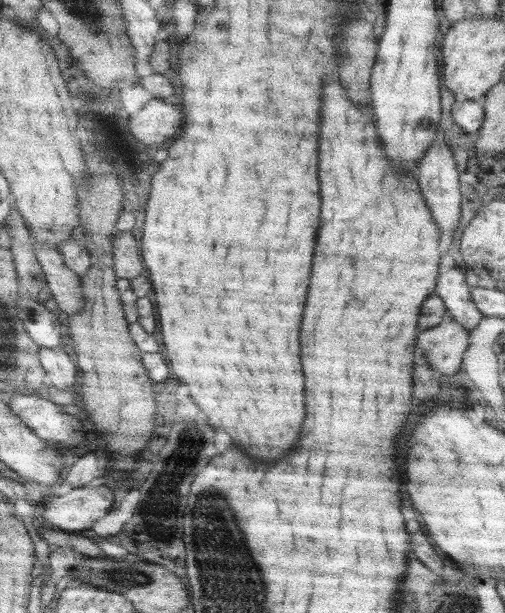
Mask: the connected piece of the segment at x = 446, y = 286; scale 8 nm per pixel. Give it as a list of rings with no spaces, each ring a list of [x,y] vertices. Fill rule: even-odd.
[[[459,267],[449,269],[447,273],[439,271],[439,277],[436,277],[437,287],[433,295],[439,296],[452,319],[470,332],[477,327],[484,316],[473,303],[471,287],[467,286],[465,276],[463,271],[459,271]]]

